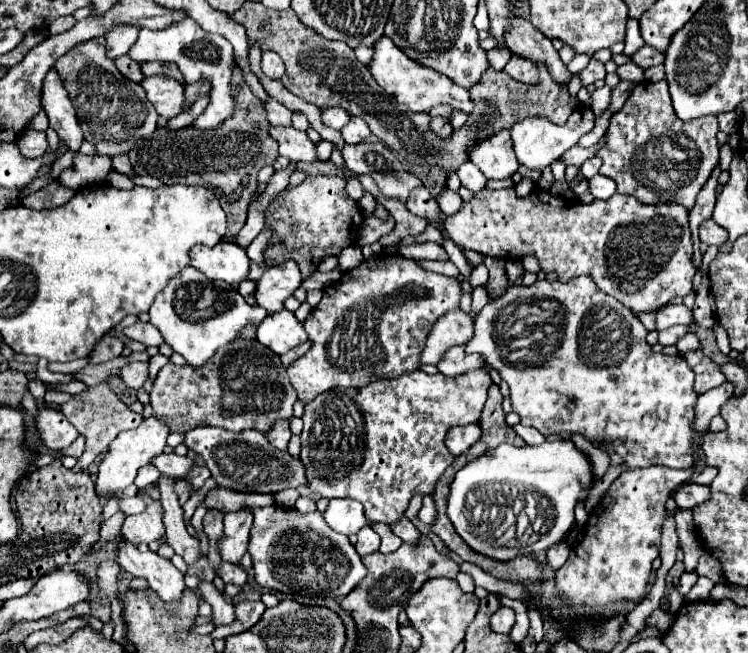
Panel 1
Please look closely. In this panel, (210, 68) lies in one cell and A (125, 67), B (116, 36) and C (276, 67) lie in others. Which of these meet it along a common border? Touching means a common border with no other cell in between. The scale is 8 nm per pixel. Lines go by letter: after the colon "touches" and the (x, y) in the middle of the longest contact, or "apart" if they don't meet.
A: touches (134, 59)
B: touches (134, 43)
C: apart

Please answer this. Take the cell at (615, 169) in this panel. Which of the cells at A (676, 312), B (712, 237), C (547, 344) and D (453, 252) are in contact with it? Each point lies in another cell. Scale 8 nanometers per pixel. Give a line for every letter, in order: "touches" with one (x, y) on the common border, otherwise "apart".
A: apart
B: apart
C: apart
D: apart

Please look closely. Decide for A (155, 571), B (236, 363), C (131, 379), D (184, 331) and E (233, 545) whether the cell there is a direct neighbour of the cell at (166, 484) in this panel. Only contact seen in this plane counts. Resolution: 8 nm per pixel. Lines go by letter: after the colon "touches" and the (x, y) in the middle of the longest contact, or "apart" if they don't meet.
A: touches (151, 549)
B: apart
C: apart
D: apart
E: apart

